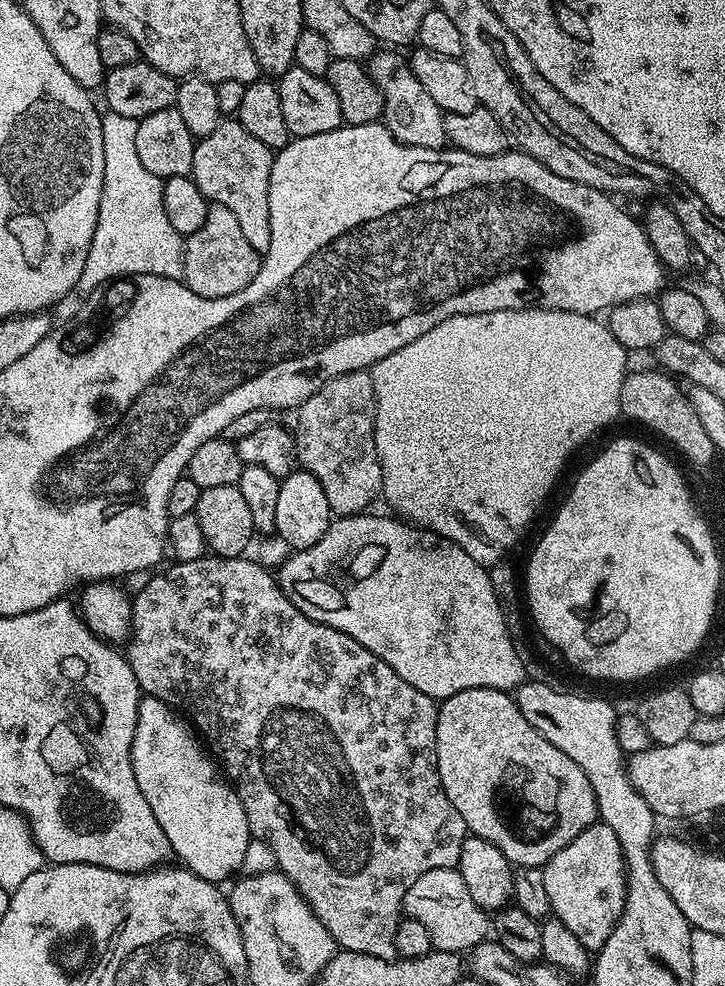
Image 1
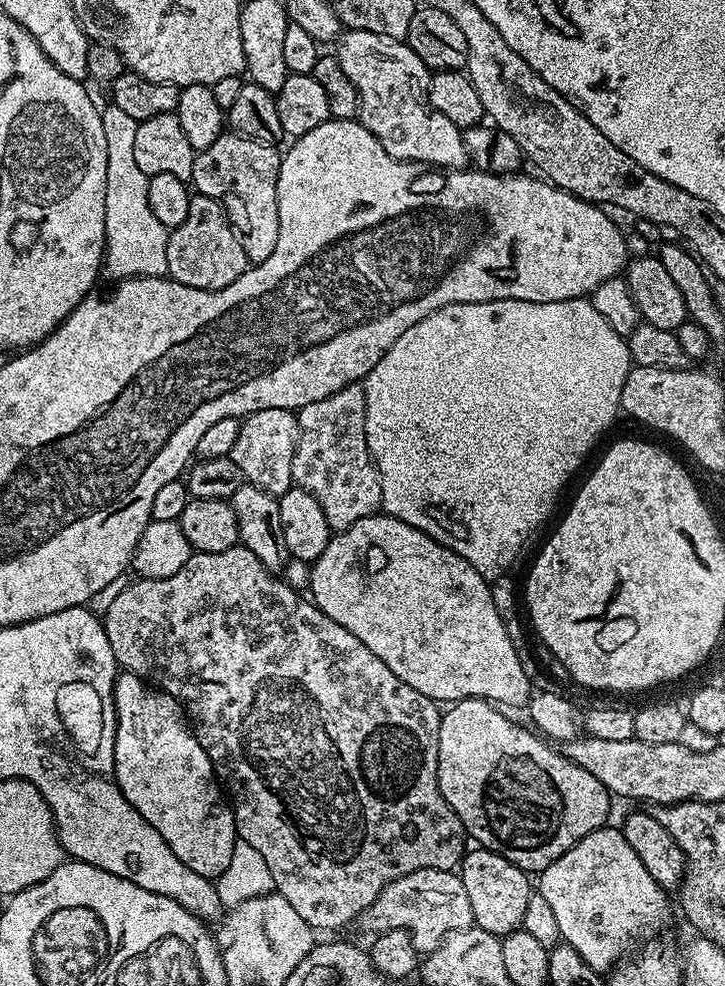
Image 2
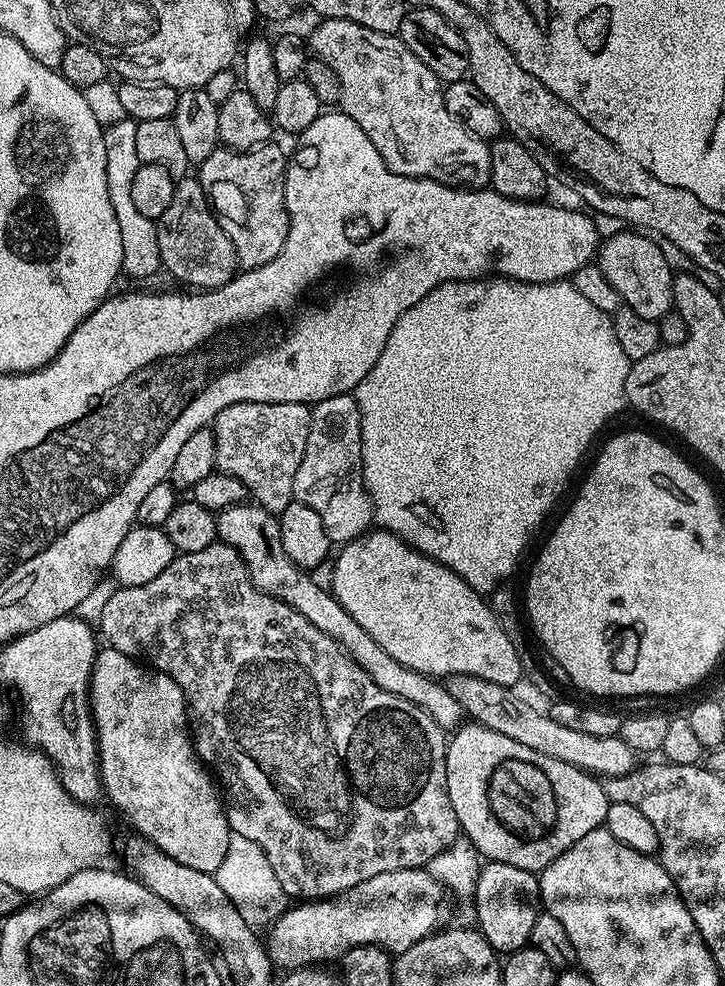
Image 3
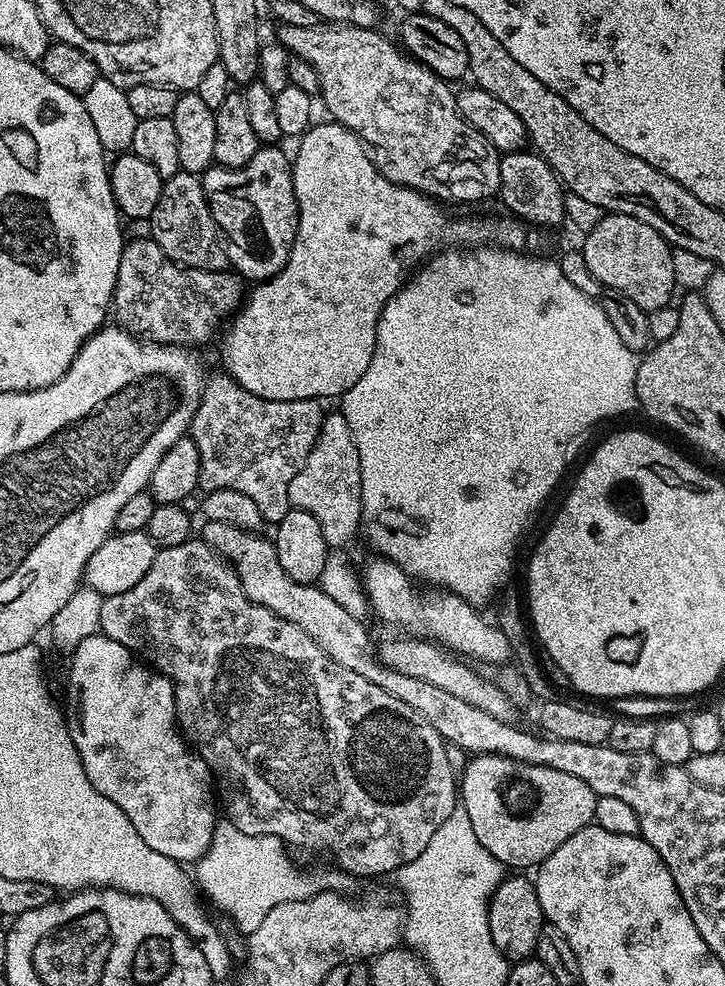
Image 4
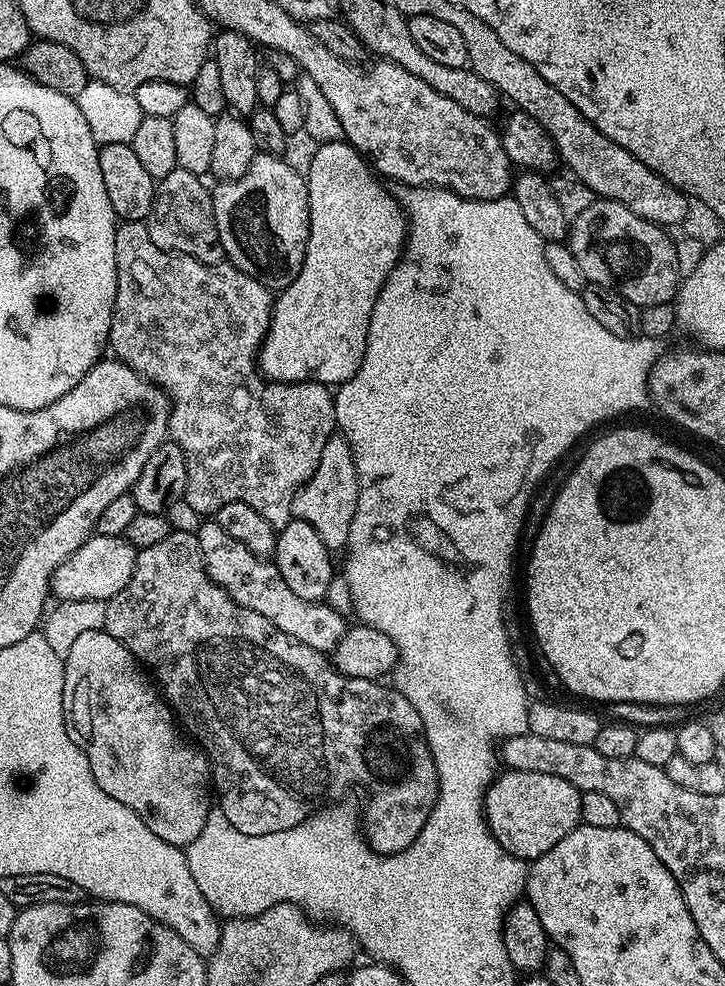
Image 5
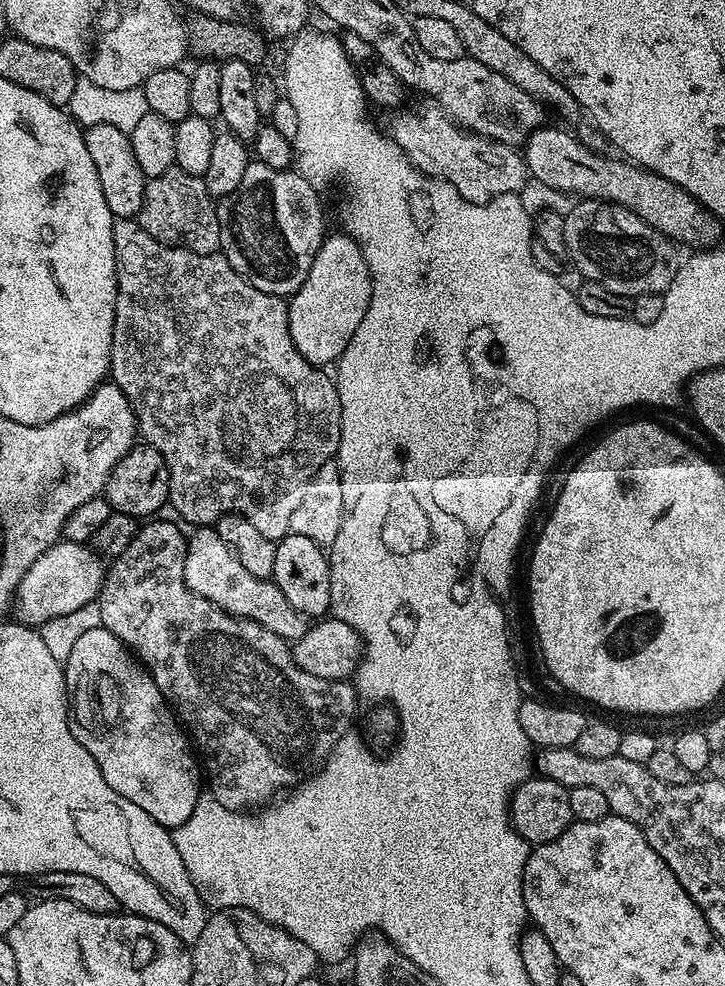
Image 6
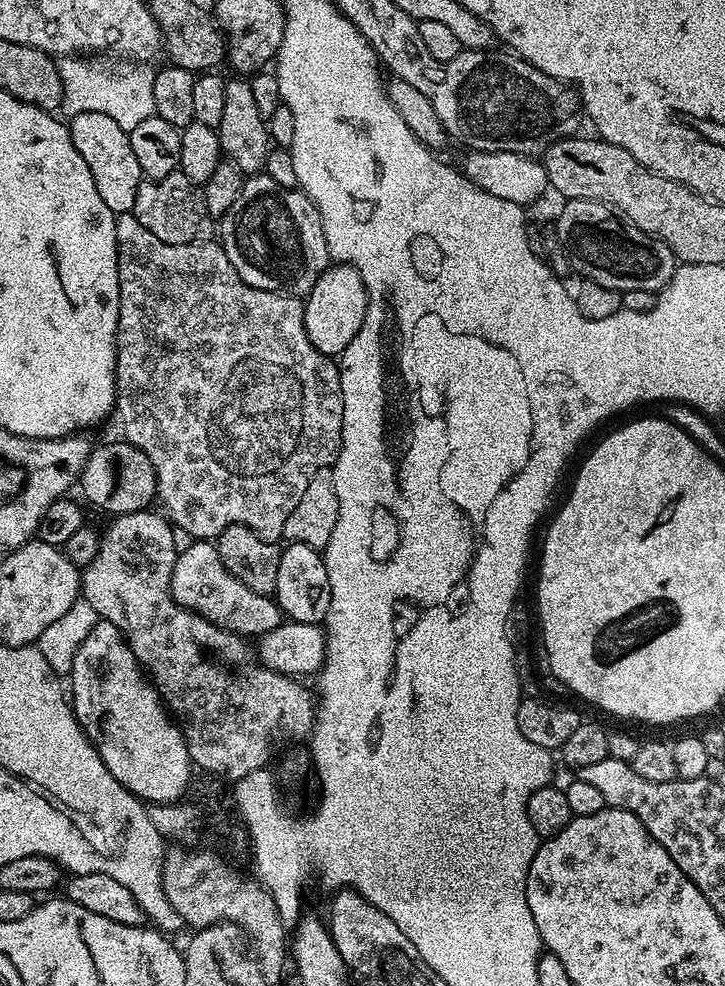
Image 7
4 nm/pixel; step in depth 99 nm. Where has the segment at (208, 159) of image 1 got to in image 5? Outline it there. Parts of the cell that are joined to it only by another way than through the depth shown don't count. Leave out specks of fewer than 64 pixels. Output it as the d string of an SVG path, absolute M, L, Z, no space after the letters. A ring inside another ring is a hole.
M258 154L254 162L250 162L250 170L237 180L225 180L211 189L214 222L218 226L220 241L224 247L227 263L238 270L250 274L262 286L269 290L279 290L290 286L294 278L302 270L302 262L306 254L306 242L310 234L310 198L308 197L308 181L287 164L287 159L267 154Z

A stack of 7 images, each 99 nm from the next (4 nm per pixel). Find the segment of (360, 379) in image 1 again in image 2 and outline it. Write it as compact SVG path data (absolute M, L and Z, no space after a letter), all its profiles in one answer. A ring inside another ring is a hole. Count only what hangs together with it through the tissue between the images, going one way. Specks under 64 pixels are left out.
M363 383L351 384L338 390L338 394L310 402L310 406L299 409L296 421L300 427L300 437L294 454L292 482L295 487L314 496L318 506L322 506L322 514L326 514L326 522L333 533L345 532L354 526L354 522L377 515L382 508L382 486L380 472L366 446L366 394Z

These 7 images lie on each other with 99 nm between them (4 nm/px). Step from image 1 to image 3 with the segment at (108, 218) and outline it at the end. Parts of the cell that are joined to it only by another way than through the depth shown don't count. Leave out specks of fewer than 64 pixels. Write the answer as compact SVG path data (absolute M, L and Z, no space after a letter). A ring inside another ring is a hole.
M122 119L107 125L104 129L106 142L106 190L110 194L110 206L114 206L114 218L118 218L118 231L122 233L122 272L126 277L144 280L157 271L161 271L160 251L158 250L158 234L156 221L146 218L134 206L130 194L130 185L134 182L134 174L140 169L138 158L137 121Z

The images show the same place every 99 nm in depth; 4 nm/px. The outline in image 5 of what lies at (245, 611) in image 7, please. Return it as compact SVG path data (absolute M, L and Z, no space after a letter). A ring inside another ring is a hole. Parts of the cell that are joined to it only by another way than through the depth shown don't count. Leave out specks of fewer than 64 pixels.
M208 518L203 521L201 528L195 529L198 538L198 546L202 550L202 558L206 566L206 574L238 606L246 606L246 610L254 610L254 614L262 614L262 618L274 622L282 634L286 634L292 640L302 642L310 646L315 652L330 654L336 648L336 643L343 638L346 631L346 623L328 605L328 602L319 600L303 600L298 598L286 586L282 574L278 574L275 563L271 559L255 556L218 526L215 519Z

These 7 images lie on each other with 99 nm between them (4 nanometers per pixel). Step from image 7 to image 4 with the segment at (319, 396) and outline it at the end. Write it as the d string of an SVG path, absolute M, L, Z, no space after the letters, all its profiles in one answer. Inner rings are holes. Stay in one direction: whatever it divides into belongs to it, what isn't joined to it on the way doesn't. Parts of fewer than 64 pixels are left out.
M150 238L129 239L122 250L122 262L118 262L118 278L110 308L114 320L116 316L115 323L133 336L154 344L197 346L206 343L215 334L220 320L227 321L239 309L245 296L245 281L235 271L211 272L201 268L181 268ZM227 374L216 376L207 381L200 397L200 405L192 419L190 435L200 455L200 488L213 492L219 488L239 490L246 494L262 510L265 521L275 526L290 510L288 491L294 474L302 470L318 430L326 415L321 401L318 400L267 400L247 392L238 381Z

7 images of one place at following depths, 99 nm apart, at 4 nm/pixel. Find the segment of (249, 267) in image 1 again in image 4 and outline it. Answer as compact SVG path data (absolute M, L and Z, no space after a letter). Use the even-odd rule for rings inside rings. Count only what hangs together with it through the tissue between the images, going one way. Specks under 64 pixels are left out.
M180 171L165 180L158 206L150 218L150 239L181 268L201 268L222 272L229 267L228 250L220 228L208 205L201 177L194 172Z

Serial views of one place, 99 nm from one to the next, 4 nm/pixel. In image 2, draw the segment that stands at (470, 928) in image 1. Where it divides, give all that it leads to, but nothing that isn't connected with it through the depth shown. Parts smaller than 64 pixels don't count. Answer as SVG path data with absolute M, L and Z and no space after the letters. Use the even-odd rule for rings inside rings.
M446 868L414 870L402 878L392 880L374 898L368 907L366 921L372 934L390 930L406 930L412 933L417 952L427 954L439 948L441 942L454 930L473 927L470 910L470 894L455 871Z

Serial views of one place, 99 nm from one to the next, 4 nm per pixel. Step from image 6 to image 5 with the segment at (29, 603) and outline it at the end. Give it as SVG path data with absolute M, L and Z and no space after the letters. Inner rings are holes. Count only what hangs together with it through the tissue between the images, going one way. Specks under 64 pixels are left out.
M89 536L72 556L67 556L54 570L50 592L57 601L94 599L109 601L130 582L134 574L137 549L123 536Z

